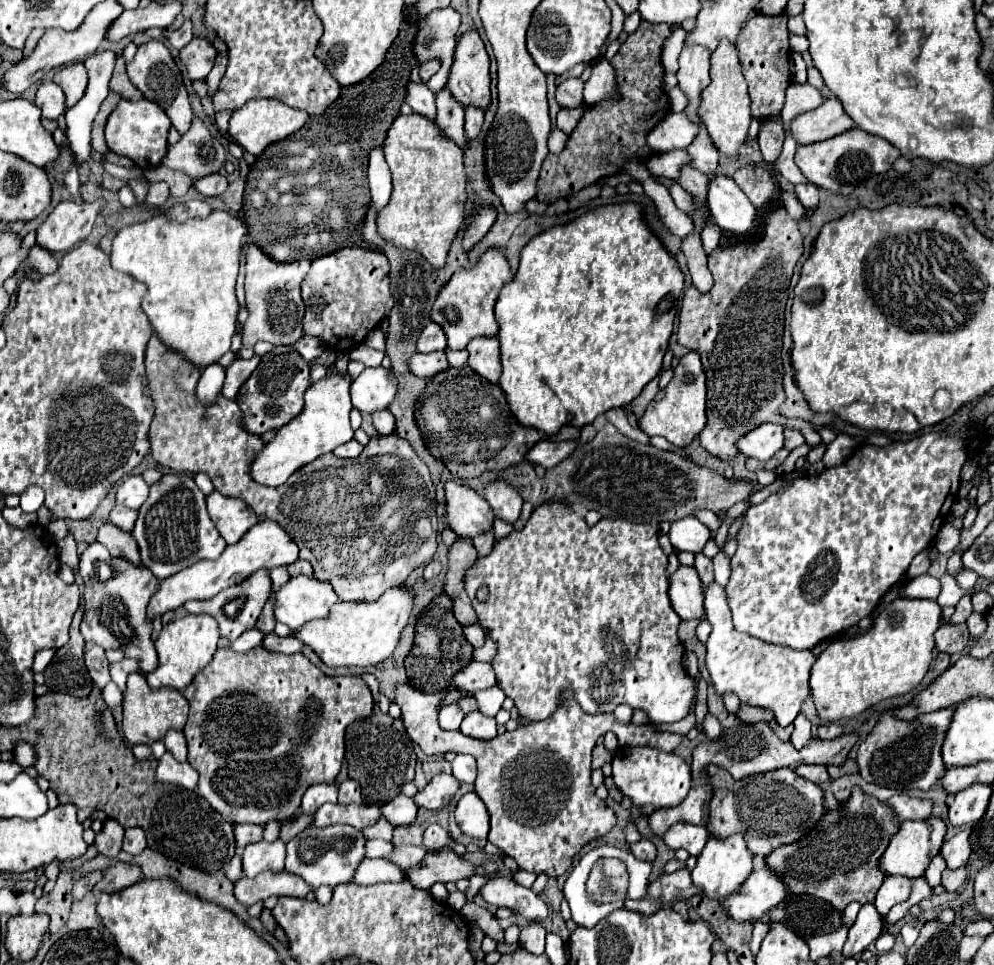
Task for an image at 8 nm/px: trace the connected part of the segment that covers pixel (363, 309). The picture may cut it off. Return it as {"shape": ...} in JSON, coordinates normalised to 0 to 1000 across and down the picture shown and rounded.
{"shape":[[[341,257],[329,265],[319,265],[313,269],[313,280],[309,282],[303,294],[305,311],[307,311],[307,332],[305,340],[311,348],[321,348],[329,354],[333,363],[351,363],[357,356],[365,354],[373,340],[377,340],[395,319],[395,307],[391,301],[391,272],[387,263],[379,259],[365,257]]]}

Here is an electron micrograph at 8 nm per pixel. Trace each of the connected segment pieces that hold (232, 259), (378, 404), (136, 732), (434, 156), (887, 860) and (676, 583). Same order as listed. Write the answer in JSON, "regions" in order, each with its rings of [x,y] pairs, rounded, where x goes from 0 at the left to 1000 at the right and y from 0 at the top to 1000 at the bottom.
{"regions":[[[[216,218],[210,226],[196,226],[188,230],[170,228],[164,220],[160,220],[146,230],[124,234],[114,249],[114,278],[148,294],[144,321],[158,348],[174,363],[186,367],[200,381],[216,377],[230,363],[232,348],[238,344],[240,313],[236,307],[236,292],[240,282],[240,255],[246,240],[248,236],[244,230],[226,218]]],[[[367,381],[352,400],[355,421],[363,427],[387,425],[399,406],[399,394],[393,383],[387,381]]],[[[136,696],[128,705],[124,717],[124,761],[132,771],[154,771],[164,767],[168,756],[184,756],[188,748],[188,727],[180,715],[174,713],[150,713],[144,698]]],[[[399,120],[393,128],[387,149],[387,164],[391,168],[393,180],[395,180],[395,201],[391,211],[379,222],[379,234],[381,242],[403,257],[420,259],[424,261],[432,274],[436,274],[438,280],[444,280],[448,274],[452,255],[466,232],[466,213],[470,207],[470,182],[466,172],[466,153],[460,151],[456,145],[444,139],[440,128],[428,120]]],[[[935,846],[927,852],[925,850],[906,852],[904,862],[896,868],[896,873],[894,873],[894,877],[892,877],[892,881],[886,889],[886,902],[890,902],[892,908],[906,906],[906,908],[912,908],[912,910],[925,910],[931,904],[931,899],[935,897],[937,889],[945,885],[951,864],[953,864],[953,856],[943,846]]],[[[683,587],[679,595],[673,597],[673,622],[677,632],[681,632],[681,638],[685,642],[705,642],[709,636],[707,630],[707,607],[701,599],[701,593],[695,587]]]]}

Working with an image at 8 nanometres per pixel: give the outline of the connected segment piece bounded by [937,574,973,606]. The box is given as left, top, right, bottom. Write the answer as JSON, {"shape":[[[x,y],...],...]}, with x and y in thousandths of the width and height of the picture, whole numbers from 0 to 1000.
{"shape":[[[957,595],[947,597],[947,616],[943,620],[943,624],[947,628],[961,628],[965,624],[965,620],[969,620],[971,616],[979,616],[979,611],[969,611]]]}

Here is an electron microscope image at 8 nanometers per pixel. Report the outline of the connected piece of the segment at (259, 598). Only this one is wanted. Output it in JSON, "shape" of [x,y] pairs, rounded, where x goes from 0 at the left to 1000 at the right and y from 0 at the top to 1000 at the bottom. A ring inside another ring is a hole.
{"shape":[[[259,591],[259,593],[255,593],[251,599],[246,599],[244,603],[222,611],[222,613],[220,613],[216,620],[212,620],[212,622],[190,622],[190,624],[186,624],[186,632],[192,634],[192,636],[212,636],[212,638],[220,645],[222,661],[226,661],[226,663],[236,663],[236,661],[240,661],[246,653],[251,653],[251,651],[257,649],[257,645],[259,645],[259,640],[261,640],[261,636],[263,636],[263,632],[265,632],[265,628],[267,628],[267,624],[269,624],[271,618],[273,618],[271,591]],[[232,622],[240,622],[240,630],[238,630],[238,636],[236,636],[234,640],[228,638],[226,632],[224,632],[226,626],[232,624]]]}

